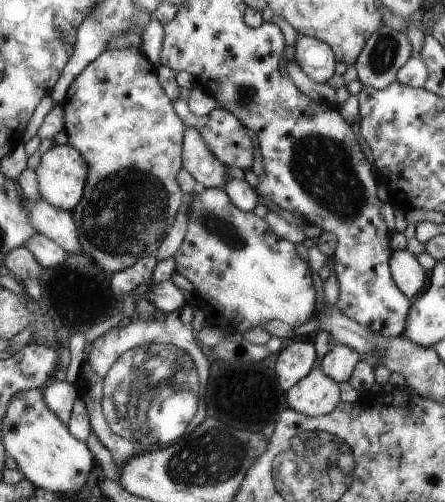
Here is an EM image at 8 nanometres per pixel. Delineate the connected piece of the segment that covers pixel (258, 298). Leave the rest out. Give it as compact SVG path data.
M198 187L198 191L193 194L193 199L189 202L189 210L187 214L187 229L184 233L182 242L178 250L173 254L175 262L175 273L182 274L187 278L193 286L195 292L194 305L205 314L205 318L209 325L218 327L221 331L228 331L231 333L243 333L252 327L258 327L263 322L270 319L278 319L286 324L289 324L293 329L307 322L315 312L316 296L314 296L314 288L312 288L312 276L308 272L308 264L304 260L300 260L300 256L296 253L294 248L295 243L288 242L288 239L283 239L268 227L268 223L264 218L259 218L254 215L252 211L241 211L228 198L227 193L219 188L202 188Z

